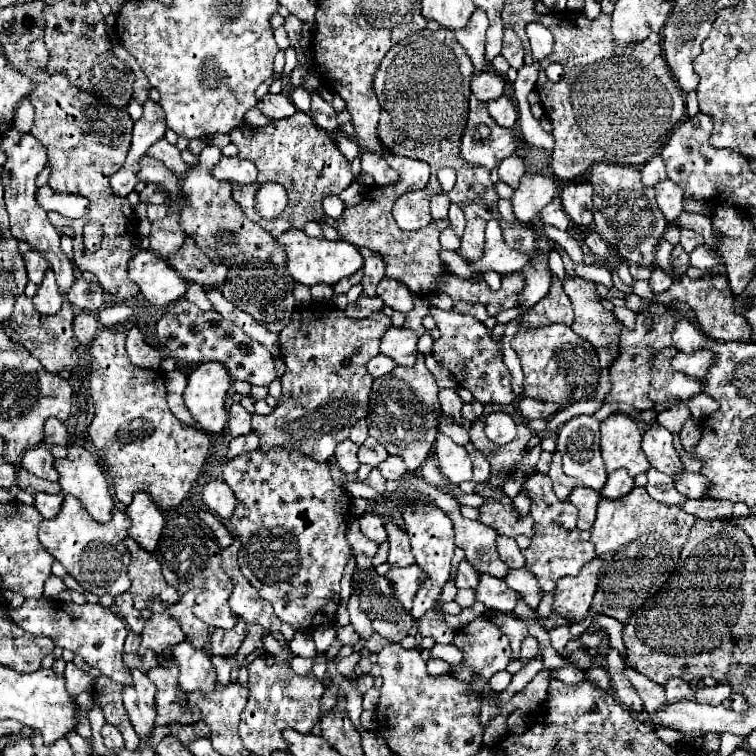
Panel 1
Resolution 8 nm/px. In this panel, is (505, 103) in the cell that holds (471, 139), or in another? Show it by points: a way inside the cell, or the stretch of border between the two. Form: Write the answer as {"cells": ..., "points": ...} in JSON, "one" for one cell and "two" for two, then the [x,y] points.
{"cells":"two","points":[[487,103],[488,112],[490,113],[490,116],[496,121],[496,124],[499,124],[502,128],[516,128]]}

